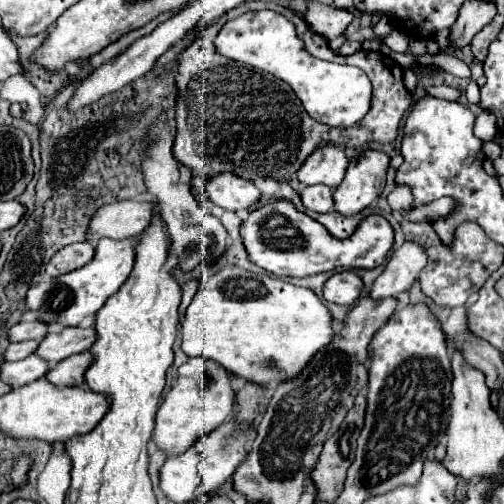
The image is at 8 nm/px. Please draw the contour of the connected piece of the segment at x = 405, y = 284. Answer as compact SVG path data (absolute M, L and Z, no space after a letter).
M406 241L400 249L394 251L382 275L374 281L370 297L380 301L386 297L396 297L398 293L410 289L422 267L426 265L426 253L422 245Z

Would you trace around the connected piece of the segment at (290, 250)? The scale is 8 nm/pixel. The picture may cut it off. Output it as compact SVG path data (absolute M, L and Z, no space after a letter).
M266 205L252 211L240 233L250 261L276 277L308 277L338 267L374 269L386 261L386 255L394 243L394 229L380 215L366 217L352 237L334 239L326 227L308 215L298 213L294 205L290 205L290 209L274 209L274 205Z

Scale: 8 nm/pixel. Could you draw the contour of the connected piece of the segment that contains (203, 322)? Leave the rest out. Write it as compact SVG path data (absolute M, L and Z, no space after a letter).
M236 265L202 277L180 333L182 351L188 357L216 361L230 373L258 385L292 379L334 337L332 315L314 291Z

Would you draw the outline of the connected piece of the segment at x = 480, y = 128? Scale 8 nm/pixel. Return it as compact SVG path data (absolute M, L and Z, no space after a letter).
M486 111L478 113L478 117L476 117L476 125L474 125L474 133L478 133L476 137L480 137L482 141L492 141L494 135L498 133L496 123L494 123L494 117L488 115Z

